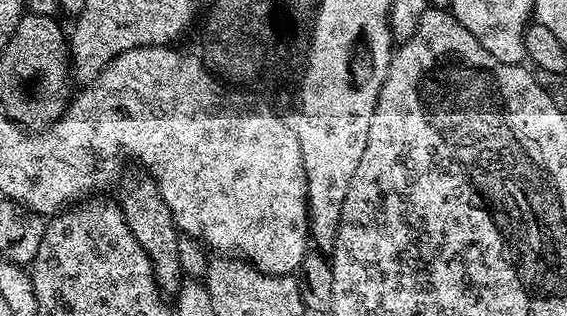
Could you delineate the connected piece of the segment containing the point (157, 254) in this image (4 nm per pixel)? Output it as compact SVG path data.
M138 174L123 188L121 207L125 214L125 222L129 230L133 230L133 238L141 242L141 248L149 254L153 266L153 276L159 284L159 291L164 294L178 293L179 285L183 283L183 252L179 249L181 233L175 224L173 214L152 176Z

